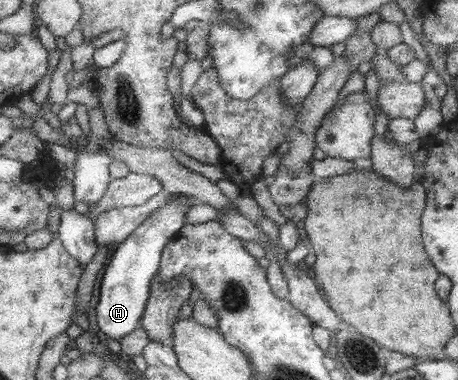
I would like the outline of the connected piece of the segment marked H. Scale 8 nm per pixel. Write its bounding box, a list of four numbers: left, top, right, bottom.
[96,194,190,342]

